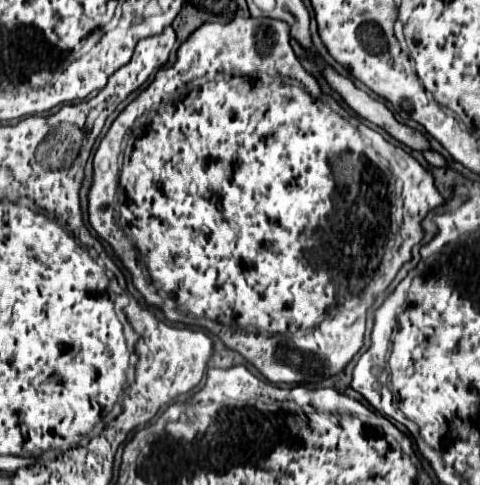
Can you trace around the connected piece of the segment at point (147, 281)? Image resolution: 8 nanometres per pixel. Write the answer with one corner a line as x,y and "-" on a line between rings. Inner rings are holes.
234,17
226,25
202,23
178,47
174,65
160,69
154,75
154,81
132,103
128,103
126,109
114,120
94,153
92,165
94,165
94,175
92,175
92,187
88,191
88,223
112,247
112,251
118,255
122,265
130,271
136,291
146,299
148,305
160,307
168,321
186,323
186,325
198,325
200,321
204,321
204,329
208,329
210,333
216,331
228,349
238,351
272,383
314,385
320,383
322,377
328,379
344,371
344,367
364,345
366,311
372,307
376,295
382,293
394,281
400,267
412,259
412,247
420,243
420,239
424,237
424,229
420,229
422,219
432,209
444,205
444,199
434,187
434,177
428,169
424,169
400,146
385,141
378,131
368,127
362,119
358,119
354,113
344,109
340,103
336,103
334,97
322,93
318,81
300,65
300,61
296,59
290,47
288,23
270,17
262,17
262,19
-
118,155
122,159
122,179
118,179
120,175
-
396,183
402,185
402,199
400,199
400,191
394,191
-
402,201
404,201
402,205
404,213
402,213
402,225
398,227
398,217
392,217
392,209
394,209
392,205

